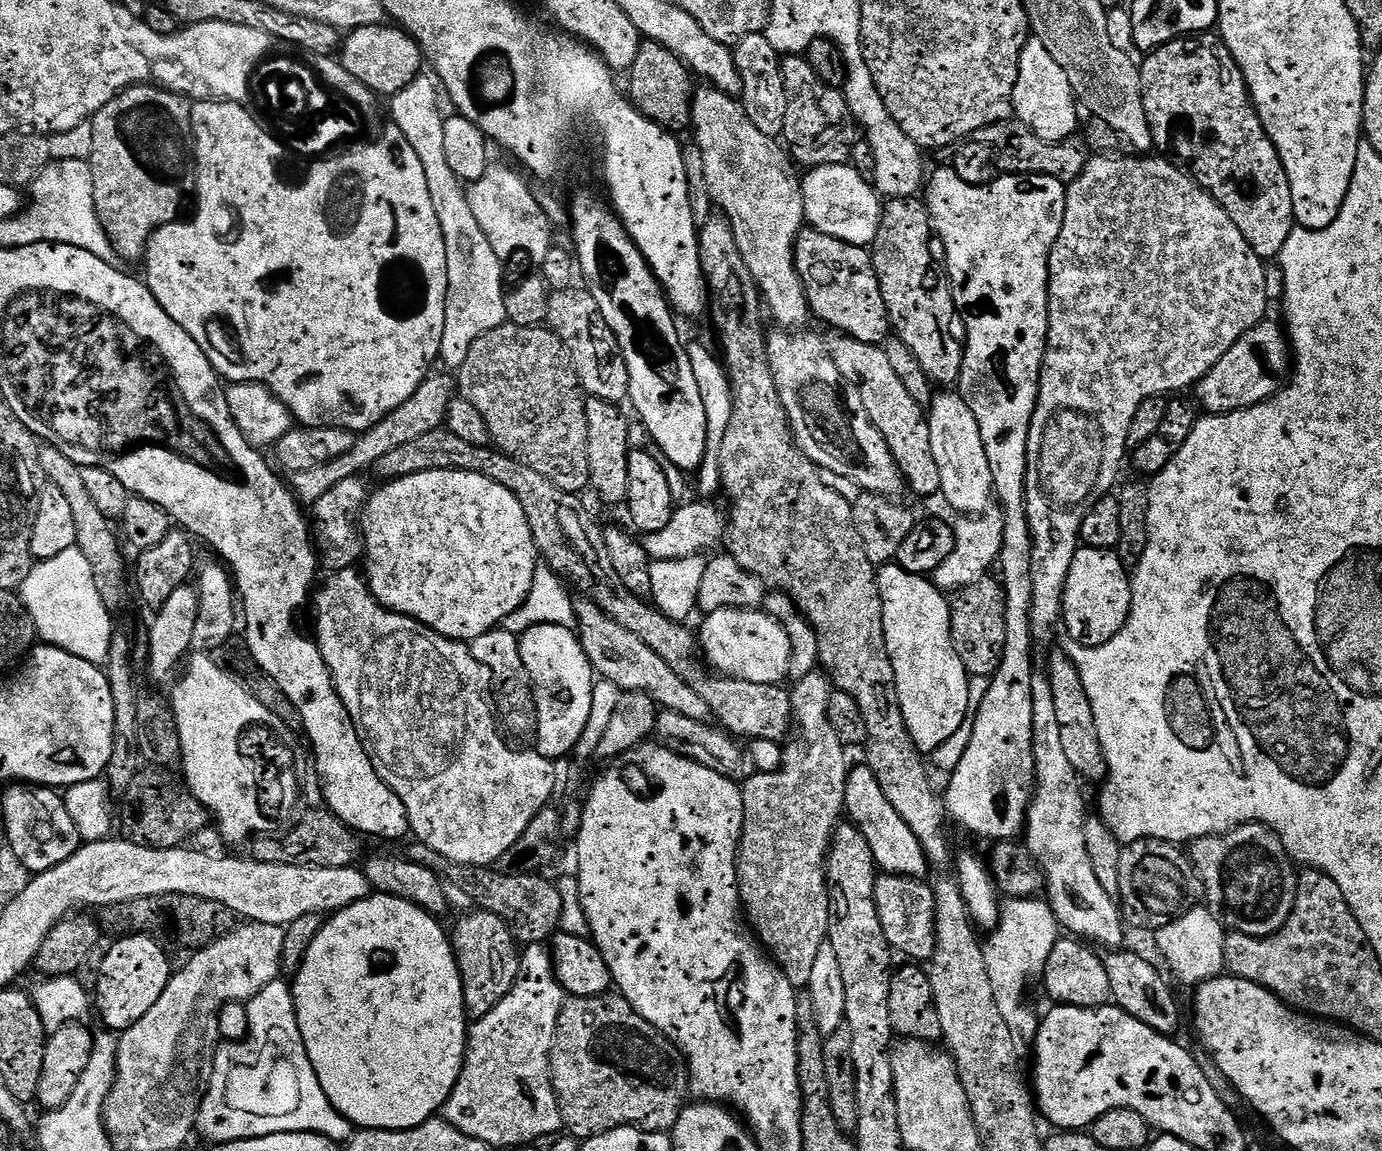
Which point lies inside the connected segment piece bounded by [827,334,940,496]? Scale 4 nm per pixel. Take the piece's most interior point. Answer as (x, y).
(902, 422)

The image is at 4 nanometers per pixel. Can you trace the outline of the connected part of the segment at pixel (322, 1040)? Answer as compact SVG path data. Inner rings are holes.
M373 894L360 900L357 904L351 904L348 908L342 908L339 912L331 917L332 920L323 925L320 933L314 938L314 942L309 946L304 961L300 964L300 969L294 974L291 981L292 997L294 998L294 1006L296 1007L296 1017L298 1018L298 1026L302 1030L302 1042L306 1046L306 1054L310 1058L310 1062L314 1066L314 1074L318 1074L318 1082L322 1086L322 1090L326 1094L326 1098L330 1098L330 1102L342 1113L347 1120L357 1129L366 1128L385 1128L391 1132L400 1132L403 1128L416 1128L419 1124L433 1119L443 1109L444 1104L448 1100L449 1094L454 1090L454 1086L458 1082L460 1072L464 1068L464 1054L466 1051L466 1013L464 1011L464 995L462 994L462 982L460 981L460 971L456 965L456 959L452 953L452 942L449 933L444 932L444 928L440 925L441 921L437 917L431 916L426 910L422 910L417 904L411 904L408 900L403 900L397 896L386 896L383 894Z

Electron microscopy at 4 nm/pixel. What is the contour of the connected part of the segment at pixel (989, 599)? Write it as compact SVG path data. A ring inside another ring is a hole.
M985 578L955 593L952 605L952 641L969 677L990 678L1000 668L1006 642L1006 598L999 579Z

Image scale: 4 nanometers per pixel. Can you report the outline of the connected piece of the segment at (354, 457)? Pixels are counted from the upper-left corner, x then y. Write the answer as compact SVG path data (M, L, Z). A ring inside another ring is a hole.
M429 375L428 379L422 382L422 386L418 386L416 393L410 398L406 398L406 402L402 402L402 406L398 406L398 410L386 414L386 418L382 418L382 422L378 422L373 428L368 428L365 432L359 433L354 446L346 454L333 458L332 461L324 463L323 466L311 470L302 470L302 474L291 474L290 487L301 505L316 504L318 498L322 498L322 494L326 494L326 490L338 486L338 482L346 482L346 478L360 476L363 473L363 468L371 469L378 458L390 454L390 450L398 450L398 446L422 438L422 434L441 427L447 418L448 407L457 395L458 384L453 377L451 380L448 376L436 375Z

